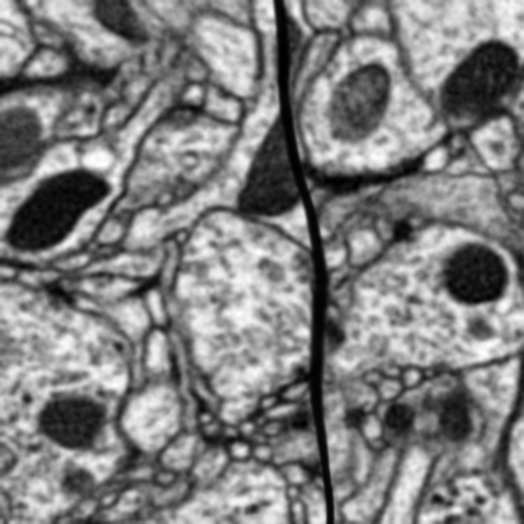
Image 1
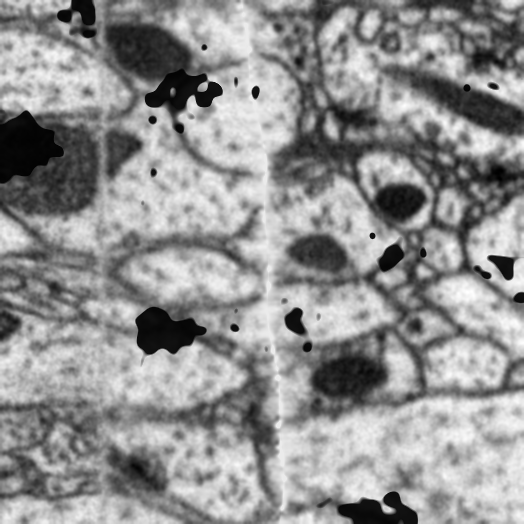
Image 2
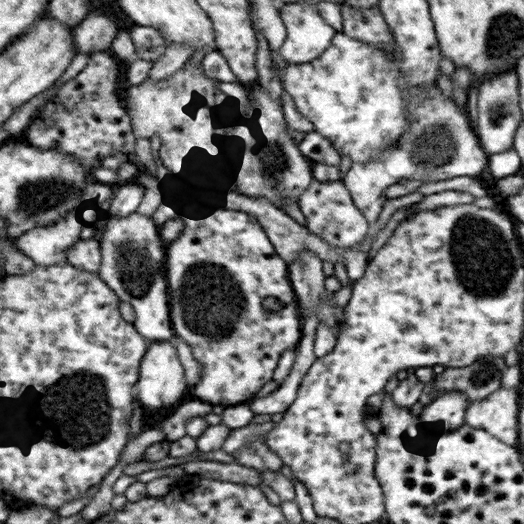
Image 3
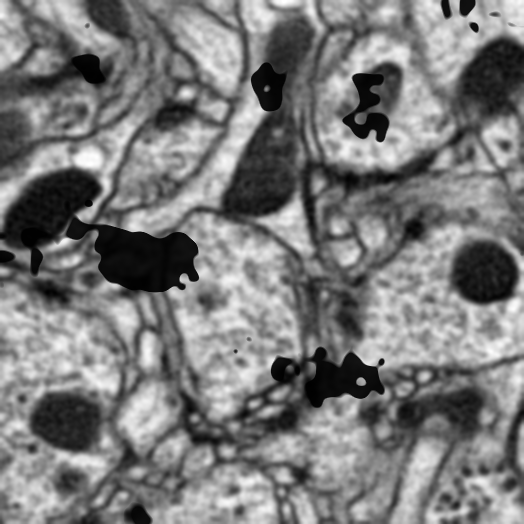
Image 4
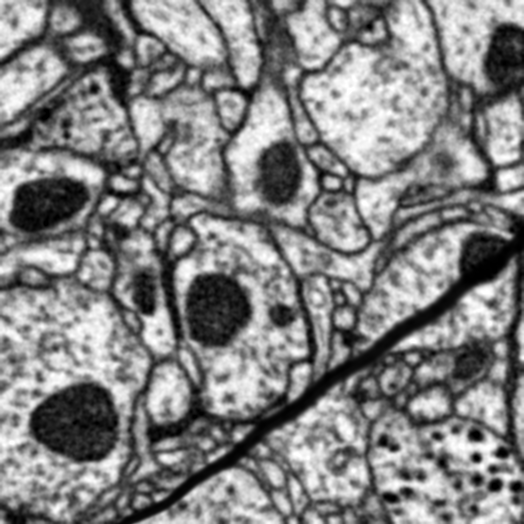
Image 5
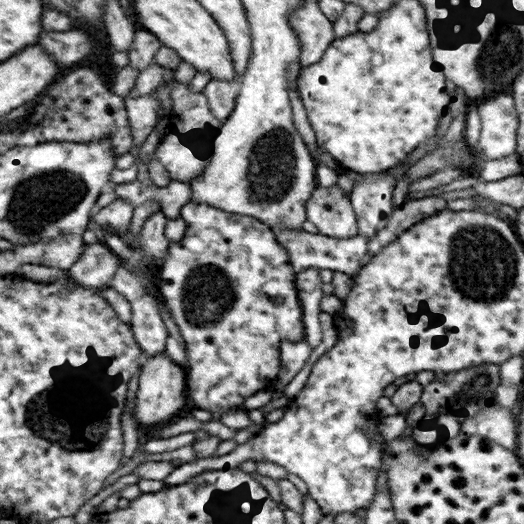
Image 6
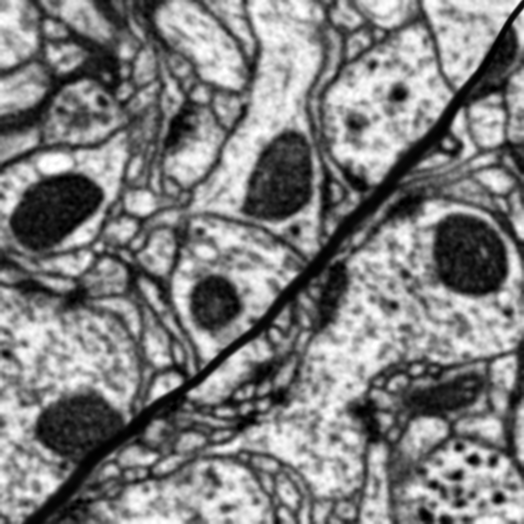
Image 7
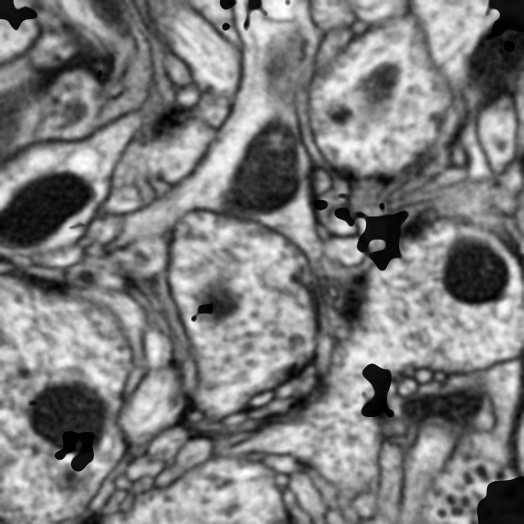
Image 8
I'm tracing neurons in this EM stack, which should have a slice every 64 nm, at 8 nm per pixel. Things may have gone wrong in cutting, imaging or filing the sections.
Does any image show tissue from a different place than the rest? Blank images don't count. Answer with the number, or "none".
2

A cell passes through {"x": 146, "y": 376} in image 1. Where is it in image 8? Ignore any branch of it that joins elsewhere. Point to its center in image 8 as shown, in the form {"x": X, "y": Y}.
{"x": 158, "y": 349}

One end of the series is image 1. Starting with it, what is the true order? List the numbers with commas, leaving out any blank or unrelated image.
1, 4, 8, 7, 6, 5, 3

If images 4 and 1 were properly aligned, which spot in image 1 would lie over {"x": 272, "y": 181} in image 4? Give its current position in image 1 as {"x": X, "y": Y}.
{"x": 286, "y": 180}

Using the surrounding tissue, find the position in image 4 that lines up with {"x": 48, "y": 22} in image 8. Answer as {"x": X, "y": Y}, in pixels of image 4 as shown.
{"x": 44, "y": 32}

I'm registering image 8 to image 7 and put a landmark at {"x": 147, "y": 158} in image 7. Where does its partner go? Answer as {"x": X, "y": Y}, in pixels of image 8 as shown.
{"x": 134, "y": 154}

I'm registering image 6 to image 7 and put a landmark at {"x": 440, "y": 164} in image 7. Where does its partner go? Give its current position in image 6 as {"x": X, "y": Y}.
{"x": 455, "y": 178}

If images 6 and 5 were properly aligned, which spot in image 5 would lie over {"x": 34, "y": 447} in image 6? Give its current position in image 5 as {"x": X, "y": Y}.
{"x": 39, "y": 455}

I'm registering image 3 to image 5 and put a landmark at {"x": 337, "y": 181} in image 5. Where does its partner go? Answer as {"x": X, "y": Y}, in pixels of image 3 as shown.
{"x": 331, "y": 173}

